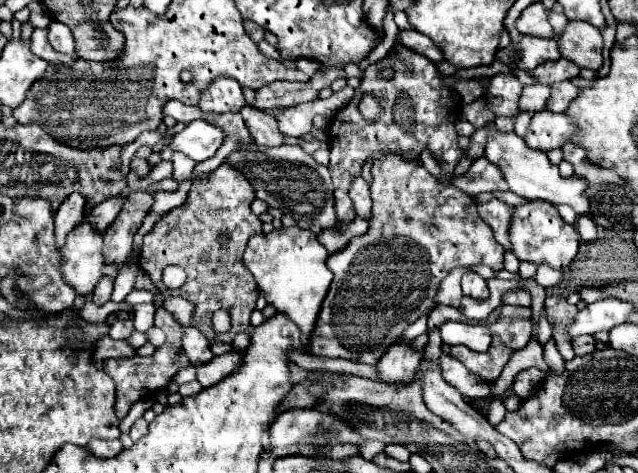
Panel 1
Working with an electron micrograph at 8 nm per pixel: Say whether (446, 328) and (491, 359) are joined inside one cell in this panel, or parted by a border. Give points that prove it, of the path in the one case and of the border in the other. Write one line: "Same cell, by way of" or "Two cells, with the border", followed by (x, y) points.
Two cells, with the border (451, 346), (464, 345), (465, 347), (471, 349), (471, 351), (487, 351), (487, 349), (489, 349), (489, 347), (491, 346), (492, 341), (489, 326)

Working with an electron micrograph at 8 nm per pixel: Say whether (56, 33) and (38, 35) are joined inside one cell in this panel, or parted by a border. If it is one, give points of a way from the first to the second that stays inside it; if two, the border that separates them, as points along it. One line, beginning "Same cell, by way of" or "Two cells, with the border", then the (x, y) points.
Two cells, with the border (47, 28), (47, 39), (50, 41), (51, 47), (53, 47), (55, 51), (59, 51), (59, 53), (69, 55), (74, 54)

